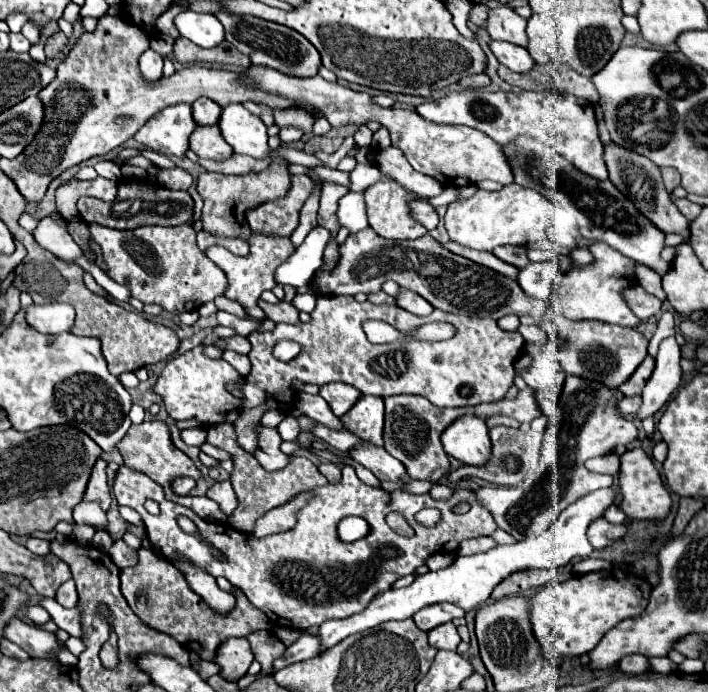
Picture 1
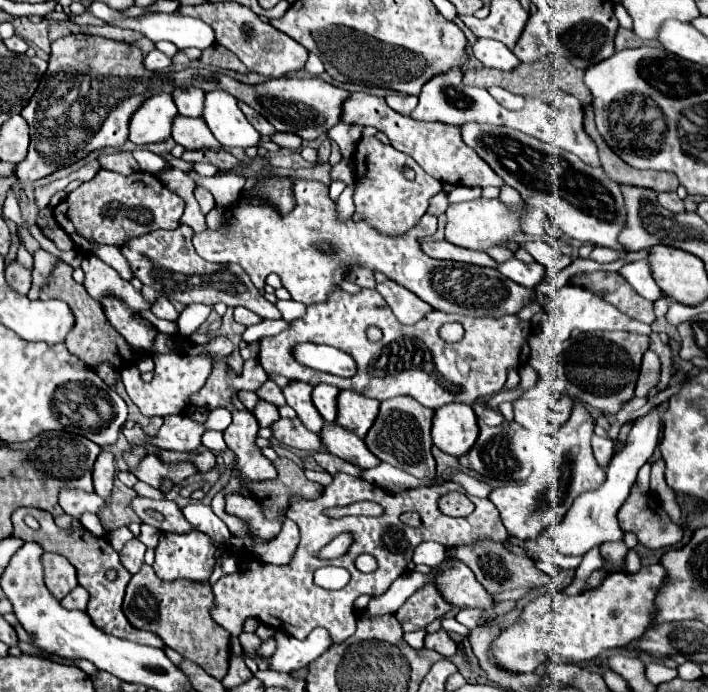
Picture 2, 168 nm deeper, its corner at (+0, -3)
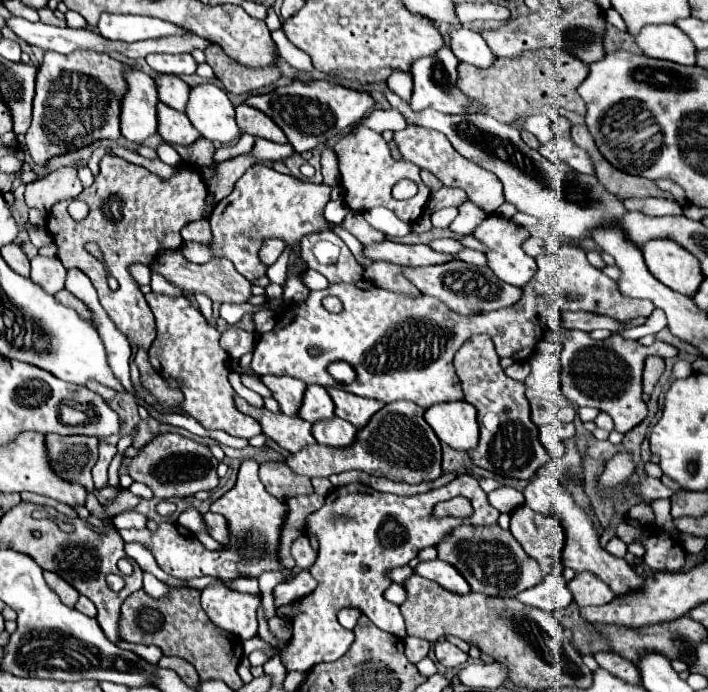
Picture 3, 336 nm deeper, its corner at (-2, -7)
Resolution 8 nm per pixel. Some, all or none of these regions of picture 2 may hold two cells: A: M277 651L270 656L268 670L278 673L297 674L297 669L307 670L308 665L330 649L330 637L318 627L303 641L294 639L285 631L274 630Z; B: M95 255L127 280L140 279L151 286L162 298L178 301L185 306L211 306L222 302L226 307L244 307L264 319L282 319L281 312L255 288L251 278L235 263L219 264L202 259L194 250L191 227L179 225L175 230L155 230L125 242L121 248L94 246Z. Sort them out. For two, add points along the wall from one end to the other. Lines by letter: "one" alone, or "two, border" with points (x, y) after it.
A: one
B: two, border (120, 248), (120, 252), (129, 263), (134, 277)

